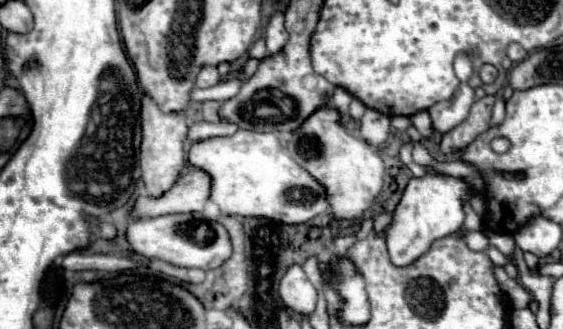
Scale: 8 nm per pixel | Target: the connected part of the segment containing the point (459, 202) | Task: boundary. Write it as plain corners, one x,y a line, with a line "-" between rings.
425,175
421,179
411,179
393,211
391,223
385,227
391,263
395,267
407,267
429,251
433,241
457,233
465,221
463,203
469,199
469,191
471,187
463,179
451,175

